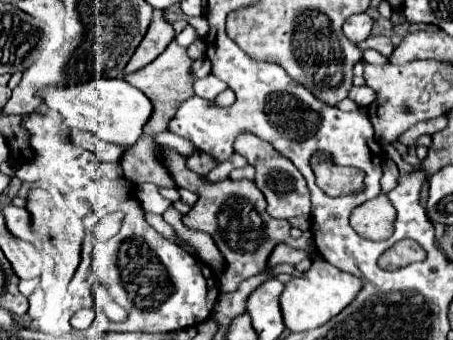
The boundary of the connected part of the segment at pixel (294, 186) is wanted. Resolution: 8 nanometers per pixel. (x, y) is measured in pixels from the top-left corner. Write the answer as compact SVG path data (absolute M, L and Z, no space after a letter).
M240 134L234 148L238 154L242 154L248 160L248 164L252 164L256 168L254 184L266 196L268 214L272 218L292 218L292 216L308 218L311 216L310 192L308 192L306 180L302 178L302 174L294 168L294 164L288 158L284 158L280 152L276 152L276 148L270 142L264 142L252 134Z

